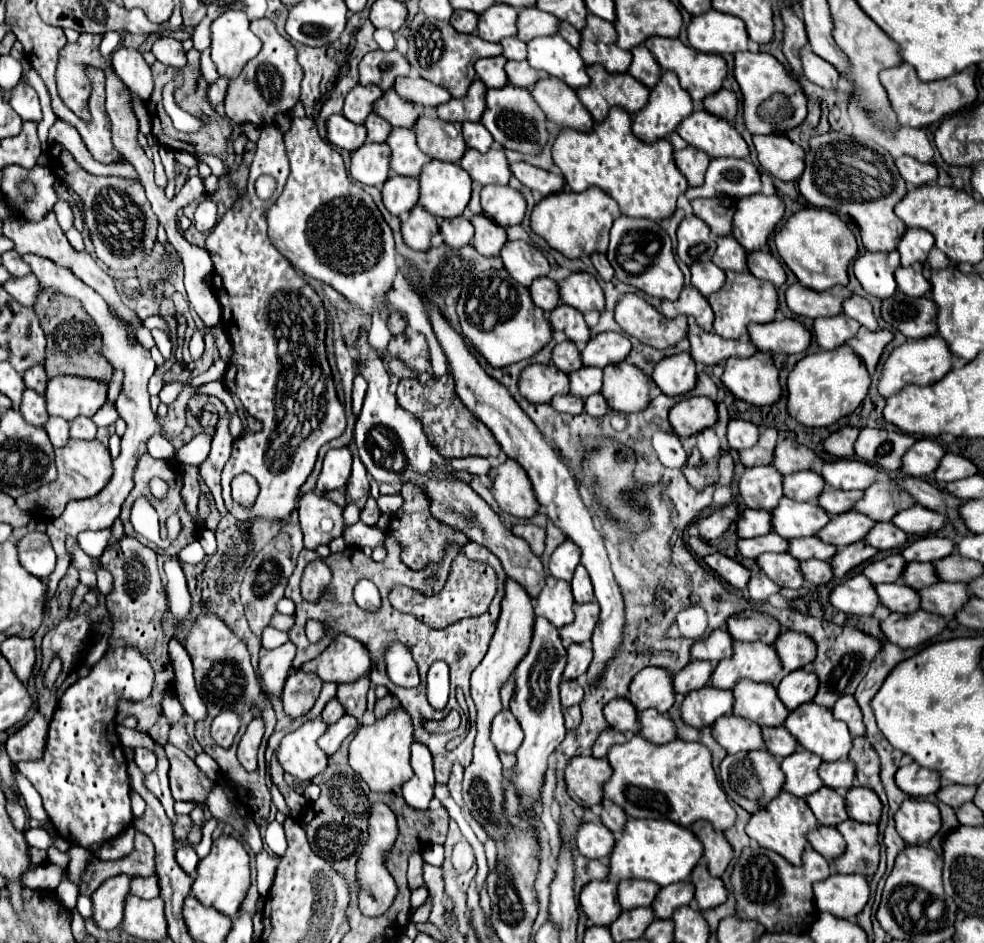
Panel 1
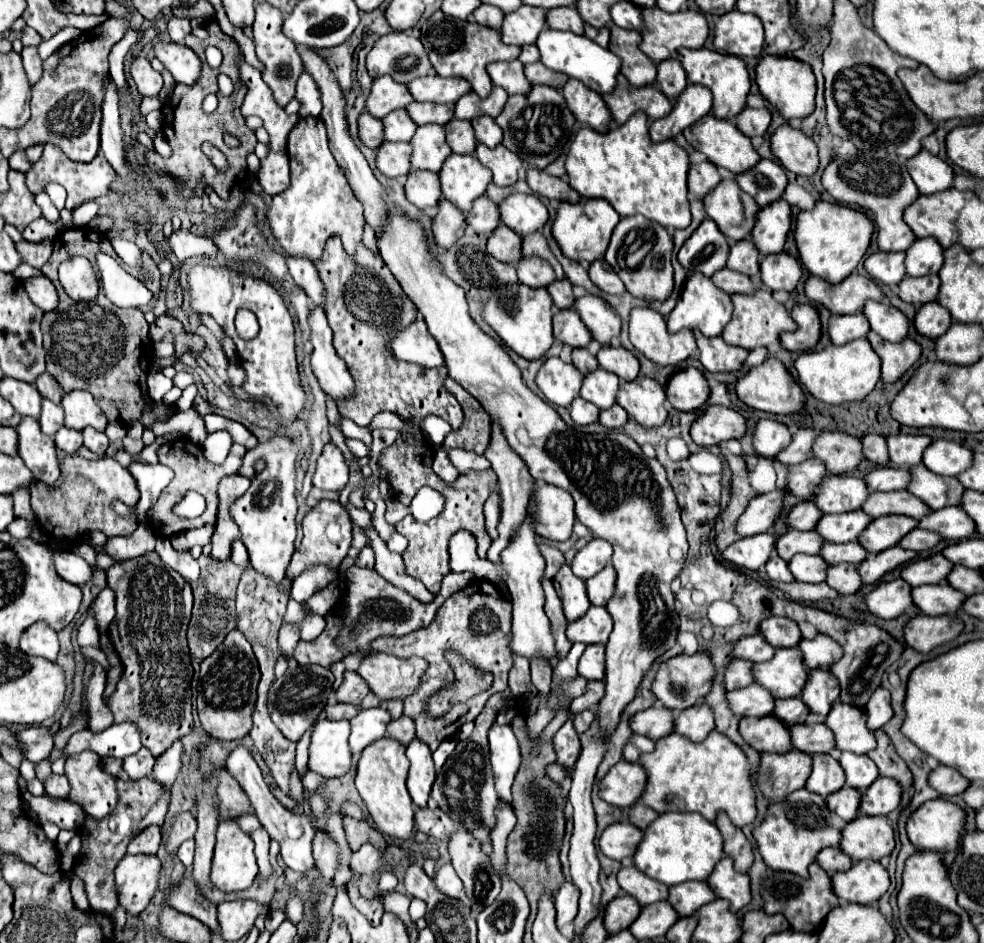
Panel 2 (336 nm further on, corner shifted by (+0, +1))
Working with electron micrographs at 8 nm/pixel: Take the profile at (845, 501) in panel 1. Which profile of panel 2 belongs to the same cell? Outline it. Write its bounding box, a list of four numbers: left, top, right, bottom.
[862,490,930,520]

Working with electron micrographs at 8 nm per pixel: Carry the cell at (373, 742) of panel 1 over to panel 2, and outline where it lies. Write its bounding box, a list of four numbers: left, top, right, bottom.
[356,738,414,840]

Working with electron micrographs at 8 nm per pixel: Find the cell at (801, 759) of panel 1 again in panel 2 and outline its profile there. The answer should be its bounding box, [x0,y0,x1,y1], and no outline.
[806,754,844,796]

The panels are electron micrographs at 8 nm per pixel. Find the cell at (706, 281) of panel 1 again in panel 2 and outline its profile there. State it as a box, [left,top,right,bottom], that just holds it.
[712,268,756,294]

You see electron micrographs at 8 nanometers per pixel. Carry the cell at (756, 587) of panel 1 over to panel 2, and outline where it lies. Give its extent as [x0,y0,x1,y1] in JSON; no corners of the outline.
[766,550,794,582]

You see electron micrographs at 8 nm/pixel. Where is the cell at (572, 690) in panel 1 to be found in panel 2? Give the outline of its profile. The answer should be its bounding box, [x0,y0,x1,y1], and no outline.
[570,680,604,714]

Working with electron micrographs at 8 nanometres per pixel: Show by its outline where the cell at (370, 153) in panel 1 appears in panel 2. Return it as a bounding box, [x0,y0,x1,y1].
[376,142,410,180]

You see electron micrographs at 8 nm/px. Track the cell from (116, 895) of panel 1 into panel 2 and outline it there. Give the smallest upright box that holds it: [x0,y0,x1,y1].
[116,854,160,916]

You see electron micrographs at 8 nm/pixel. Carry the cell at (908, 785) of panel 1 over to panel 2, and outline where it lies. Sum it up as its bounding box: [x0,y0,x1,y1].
[928,766,968,796]

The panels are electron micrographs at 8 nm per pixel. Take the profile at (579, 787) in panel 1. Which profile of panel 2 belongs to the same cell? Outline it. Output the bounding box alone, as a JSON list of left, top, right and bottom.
[598,760,646,808]

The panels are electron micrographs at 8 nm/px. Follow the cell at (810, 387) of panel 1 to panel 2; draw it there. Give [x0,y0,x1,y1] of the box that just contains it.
[796,338,880,404]

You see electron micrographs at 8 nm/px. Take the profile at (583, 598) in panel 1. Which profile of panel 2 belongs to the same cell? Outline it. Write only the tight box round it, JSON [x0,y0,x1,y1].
[586,564,616,606]

